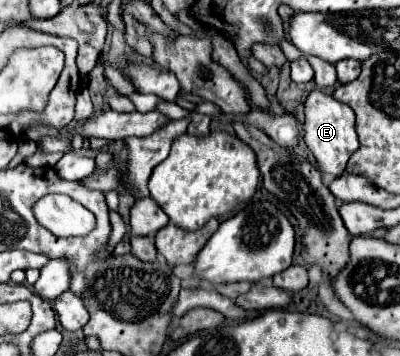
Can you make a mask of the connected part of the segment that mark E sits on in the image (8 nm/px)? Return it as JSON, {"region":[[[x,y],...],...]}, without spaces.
{"region":[[[314,90],[306,98],[304,114],[306,114],[304,142],[308,150],[314,154],[318,170],[322,174],[332,174],[332,178],[338,178],[344,172],[352,152],[356,152],[358,148],[358,136],[354,130],[354,112],[350,110],[350,106],[334,100],[330,94],[322,90]]]}

